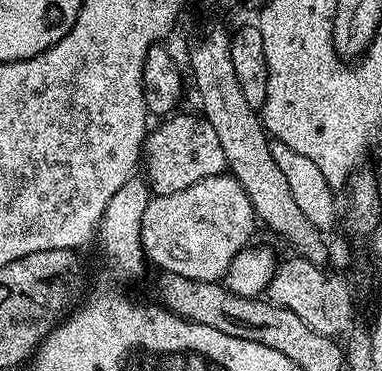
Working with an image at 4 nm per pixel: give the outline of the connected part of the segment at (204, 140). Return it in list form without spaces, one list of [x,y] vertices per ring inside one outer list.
[[[174,113],[169,116],[158,128],[147,134],[142,144],[141,162],[144,164],[144,178],[150,184],[154,195],[180,193],[180,189],[188,189],[188,185],[196,185],[196,181],[204,181],[204,177],[221,175],[227,170],[224,148],[220,145],[220,137],[216,137],[216,129],[208,125],[208,121],[201,114],[180,115]]]

